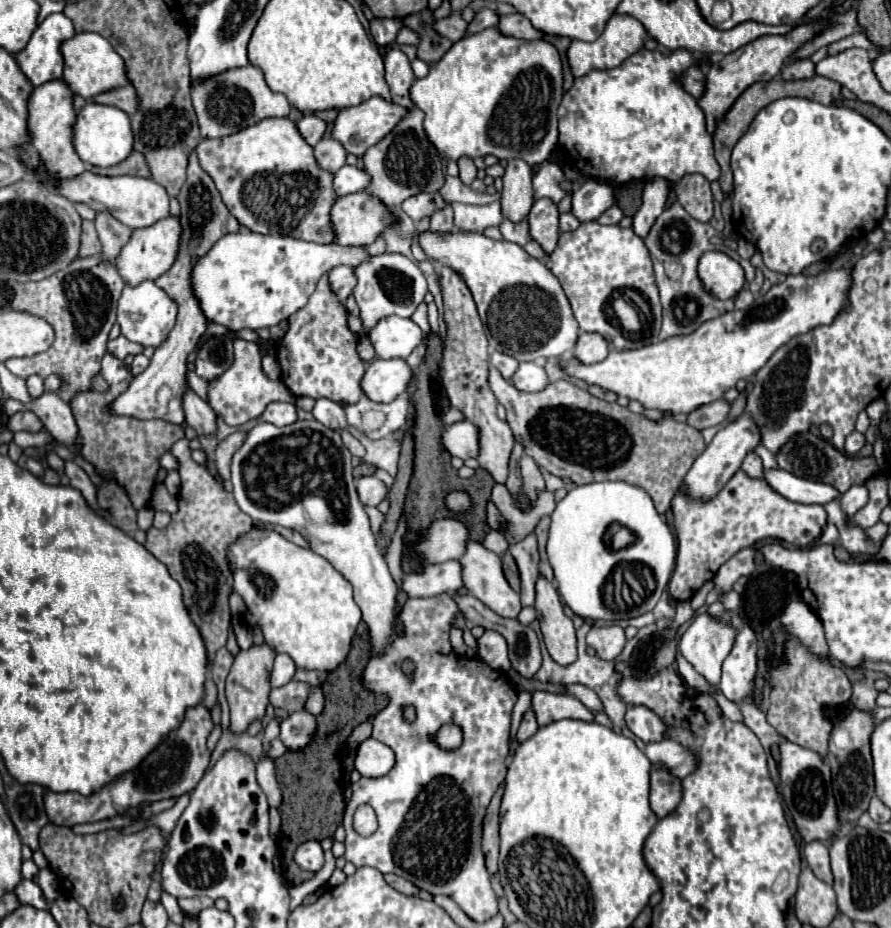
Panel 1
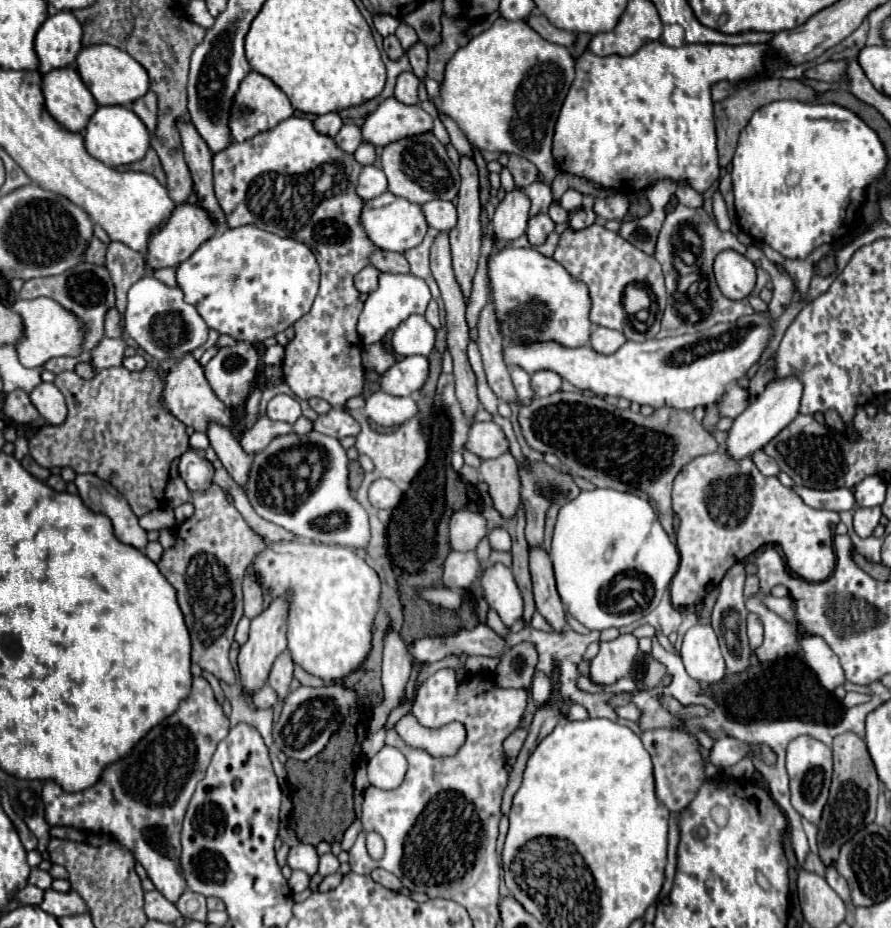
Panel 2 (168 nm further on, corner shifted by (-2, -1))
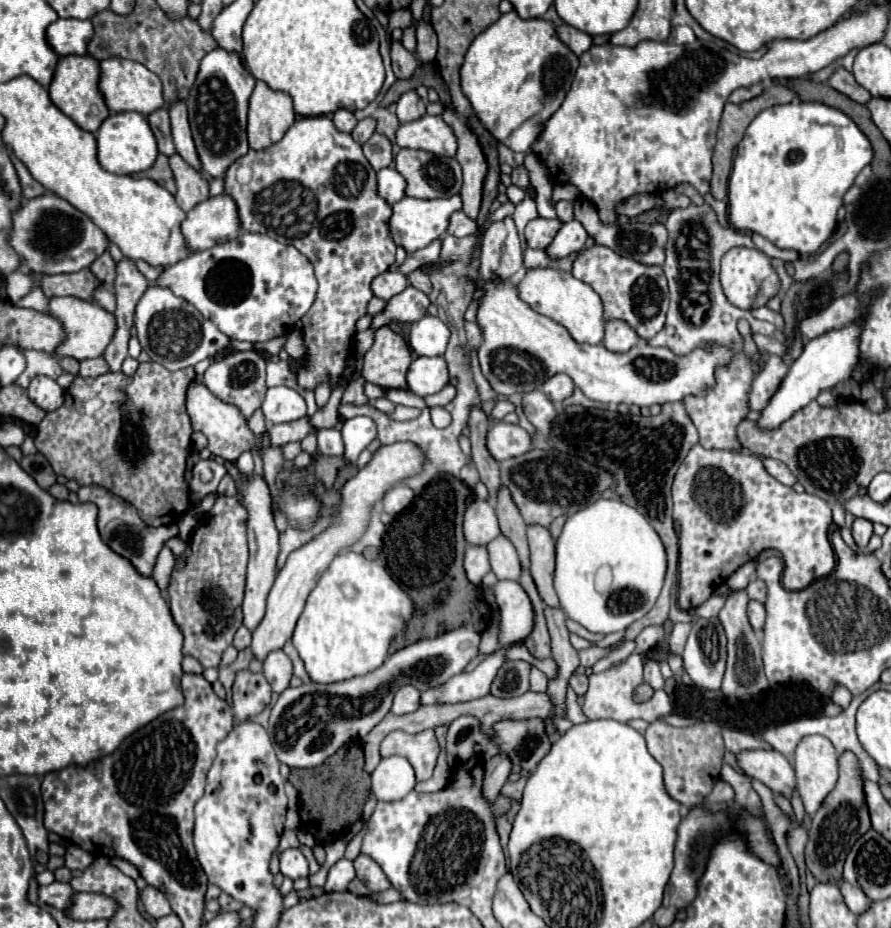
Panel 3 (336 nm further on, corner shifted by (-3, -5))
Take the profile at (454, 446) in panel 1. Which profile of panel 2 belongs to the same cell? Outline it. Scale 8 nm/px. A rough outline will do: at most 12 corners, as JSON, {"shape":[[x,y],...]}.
{"shape":[[495,421],[469,427],[467,447],[481,459],[509,451]]}

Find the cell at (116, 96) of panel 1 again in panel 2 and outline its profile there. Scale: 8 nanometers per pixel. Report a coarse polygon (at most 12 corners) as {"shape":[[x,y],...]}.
{"shape":[[149,91],[131,109],[153,133],[157,127],[157,95]]}

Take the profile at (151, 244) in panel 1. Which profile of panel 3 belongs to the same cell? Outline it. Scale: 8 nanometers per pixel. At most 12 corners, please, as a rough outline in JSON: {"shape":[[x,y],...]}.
{"shape":[[228,195],[198,203],[182,221],[192,253],[240,231]]}

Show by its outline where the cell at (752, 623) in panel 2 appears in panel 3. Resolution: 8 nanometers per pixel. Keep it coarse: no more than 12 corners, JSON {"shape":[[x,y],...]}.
{"shape":[[758,601],[748,603],[748,619],[756,633],[764,629],[766,611]]}

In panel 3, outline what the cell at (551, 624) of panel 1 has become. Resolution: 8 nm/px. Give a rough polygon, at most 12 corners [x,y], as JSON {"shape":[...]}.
{"shape":[[528,527],[530,573],[546,607],[554,591],[554,541],[546,527]]}

